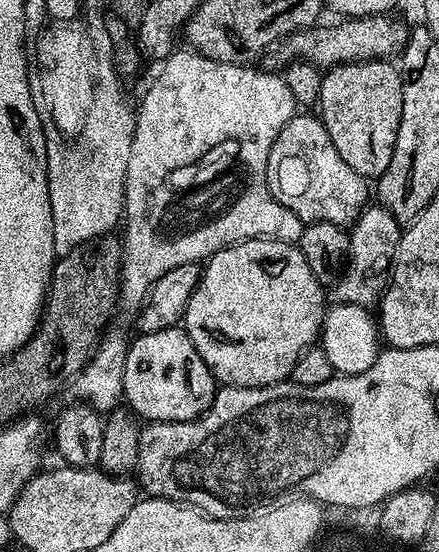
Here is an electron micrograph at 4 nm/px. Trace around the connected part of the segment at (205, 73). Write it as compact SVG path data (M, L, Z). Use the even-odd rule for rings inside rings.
M187 50L188 52L173 51L167 60L163 61L160 73L152 80L152 85L144 92L140 100L140 108L135 113L136 125L134 138L130 146L130 162L126 170L124 183L124 263L120 265L120 278L122 281L122 296L126 301L145 299L146 293L152 285L158 282L170 270L187 264L199 265L207 261L218 250L229 248L231 244L240 244L243 240L281 240L283 244L292 244L299 241L300 235L306 231L305 225L290 210L286 210L272 196L268 189L268 159L270 150L278 138L278 134L297 115L298 105L294 94L290 94L290 86L276 73L259 72L259 67L242 64L223 64L217 60L206 58L201 52Z

